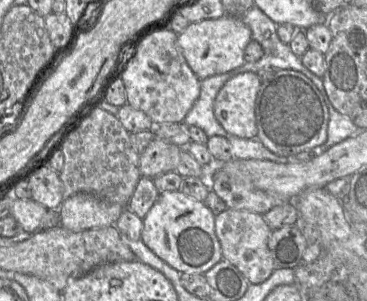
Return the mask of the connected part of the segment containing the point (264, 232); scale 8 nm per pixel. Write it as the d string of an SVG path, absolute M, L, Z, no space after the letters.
M226 208L215 216L215 234L221 245L222 258L236 266L249 285L264 282L275 269L268 247L271 231L264 216L252 211Z

